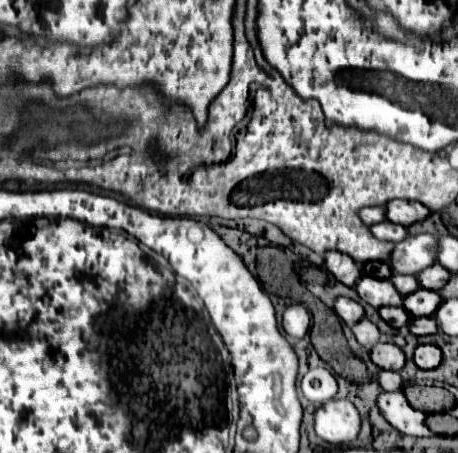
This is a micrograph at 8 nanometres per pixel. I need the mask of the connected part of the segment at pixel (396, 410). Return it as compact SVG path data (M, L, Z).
M382 392L378 396L378 408L382 410L384 418L402 434L408 436L434 436L434 432L426 426L428 414L414 410L404 392Z

